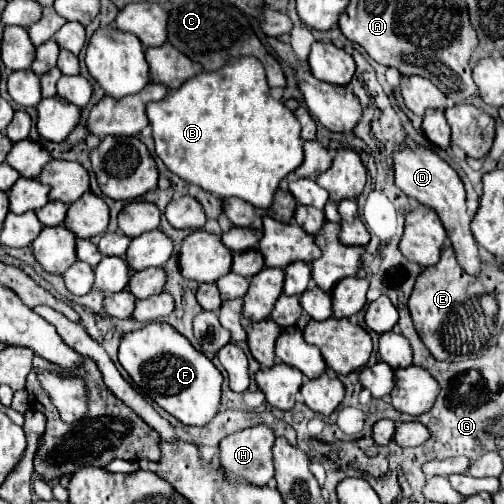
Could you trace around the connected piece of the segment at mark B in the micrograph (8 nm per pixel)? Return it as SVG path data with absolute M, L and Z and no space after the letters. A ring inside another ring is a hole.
M254 56L230 60L216 72L202 72L186 80L164 100L150 102L146 112L154 128L152 136L156 142L156 154L162 158L168 170L188 184L196 184L222 200L242 198L256 208L270 208L280 182L304 160L300 122L292 110L288 110L280 100L272 98L270 86L266 84L264 66Z

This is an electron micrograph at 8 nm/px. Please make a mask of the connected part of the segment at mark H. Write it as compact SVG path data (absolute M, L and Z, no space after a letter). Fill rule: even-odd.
M252 426L240 430L232 436L226 436L220 442L220 466L230 480L242 478L254 486L266 486L268 480L274 476L272 466L272 446L274 446L274 432L268 426Z

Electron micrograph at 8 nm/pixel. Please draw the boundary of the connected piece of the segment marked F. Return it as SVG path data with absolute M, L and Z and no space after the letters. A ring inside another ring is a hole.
M152 322L140 330L124 334L118 348L118 362L144 396L154 400L182 424L206 426L218 414L224 376L202 352L170 328L170 324Z

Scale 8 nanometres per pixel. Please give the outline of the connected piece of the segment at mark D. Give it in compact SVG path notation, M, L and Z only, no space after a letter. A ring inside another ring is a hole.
M396 144L394 146L394 154L392 154L392 162L394 162L394 180L396 186L410 198L416 198L420 204L430 206L432 210L436 210L436 214L440 216L446 234L452 242L452 248L456 252L458 264L472 276L480 274L480 254L478 254L478 246L474 242L472 230L470 230L470 222L472 218L466 214L466 192L464 192L464 184L458 178L456 170L452 170L436 152L432 152L430 148L424 146L408 146L408 144Z

